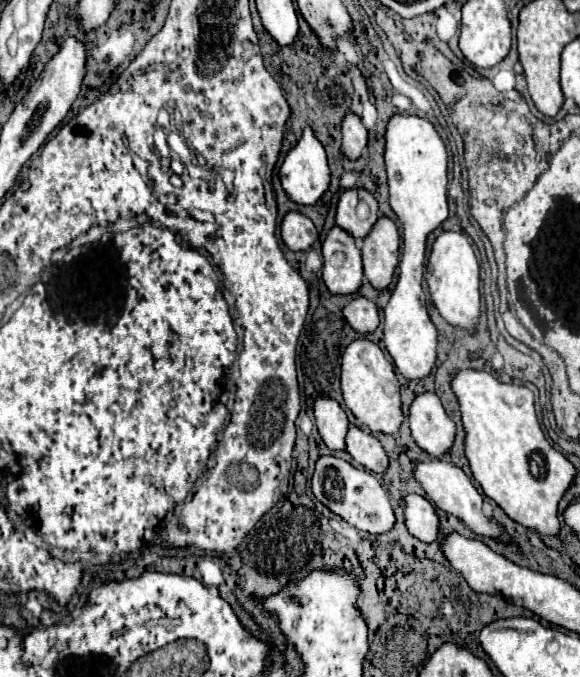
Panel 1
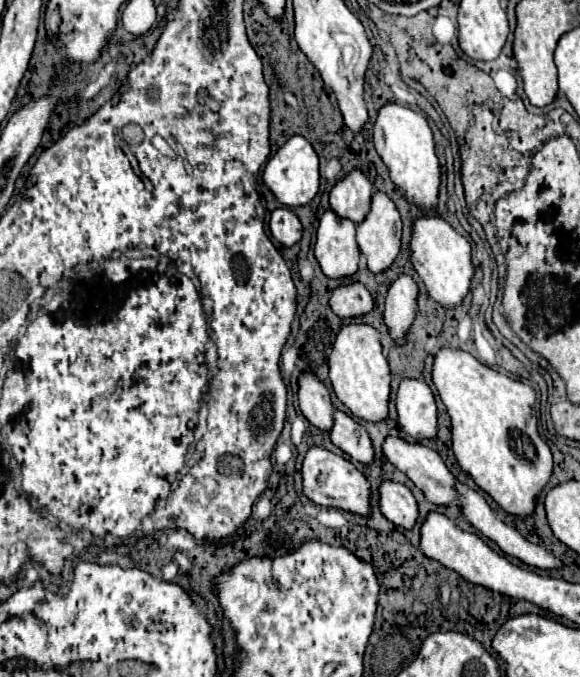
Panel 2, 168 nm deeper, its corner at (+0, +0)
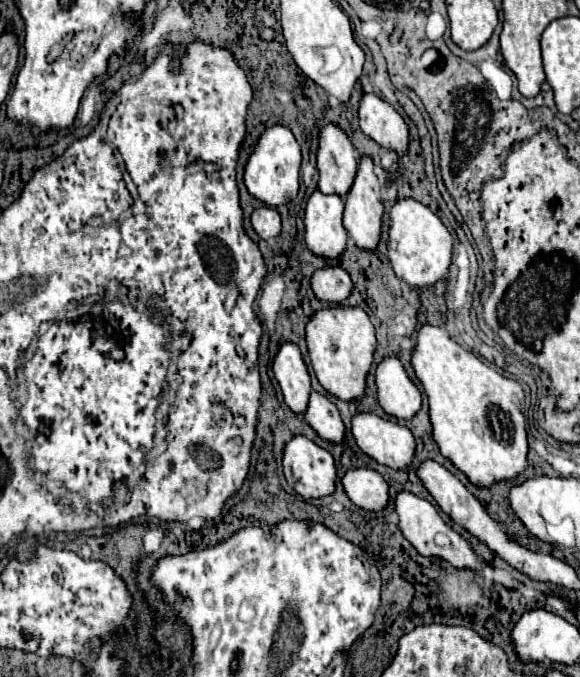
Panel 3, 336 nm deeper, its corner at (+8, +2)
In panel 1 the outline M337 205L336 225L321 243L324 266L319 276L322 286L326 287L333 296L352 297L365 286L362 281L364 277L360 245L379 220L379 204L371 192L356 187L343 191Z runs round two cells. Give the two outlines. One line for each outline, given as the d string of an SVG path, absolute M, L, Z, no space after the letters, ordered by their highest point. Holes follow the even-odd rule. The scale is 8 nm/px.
M356 187L343 191L337 205L335 224L360 246L379 220L376 198L368 190Z
M337 225L327 233L321 243L324 266L320 273L322 286L333 296L347 295L352 297L362 291L363 261L360 246L354 238Z

